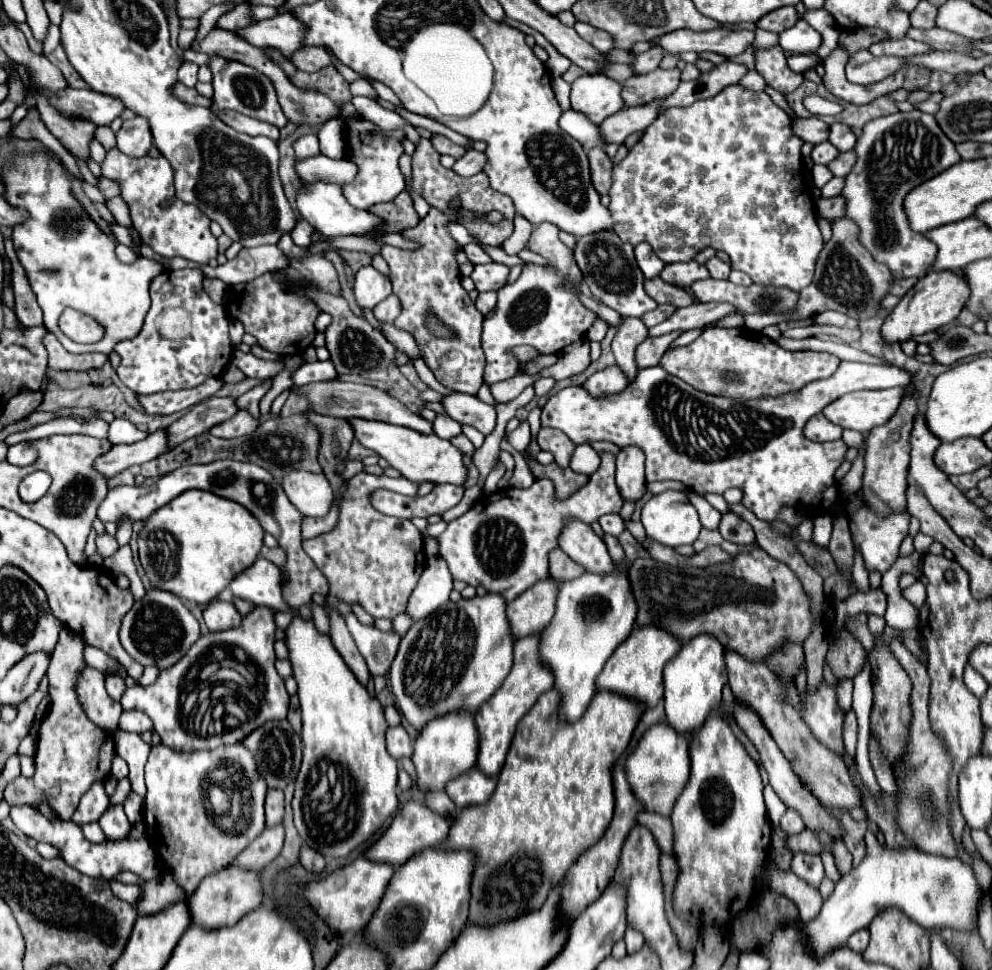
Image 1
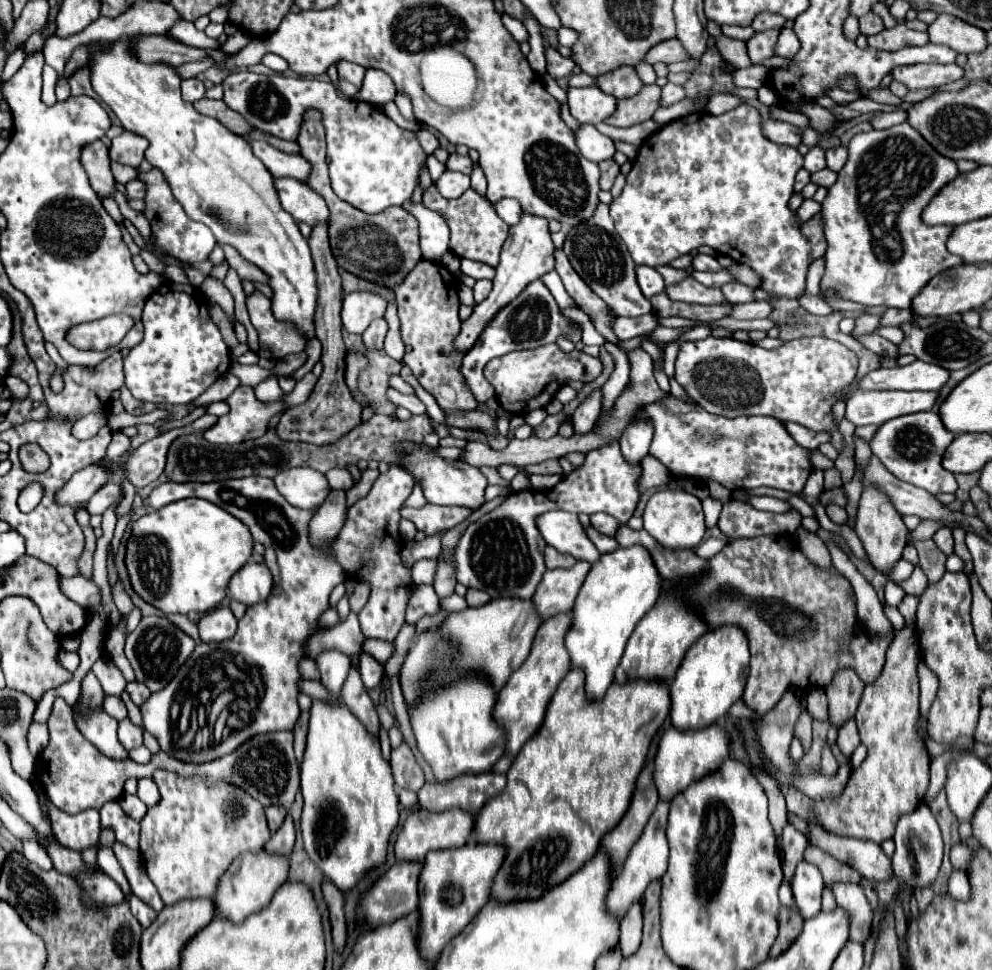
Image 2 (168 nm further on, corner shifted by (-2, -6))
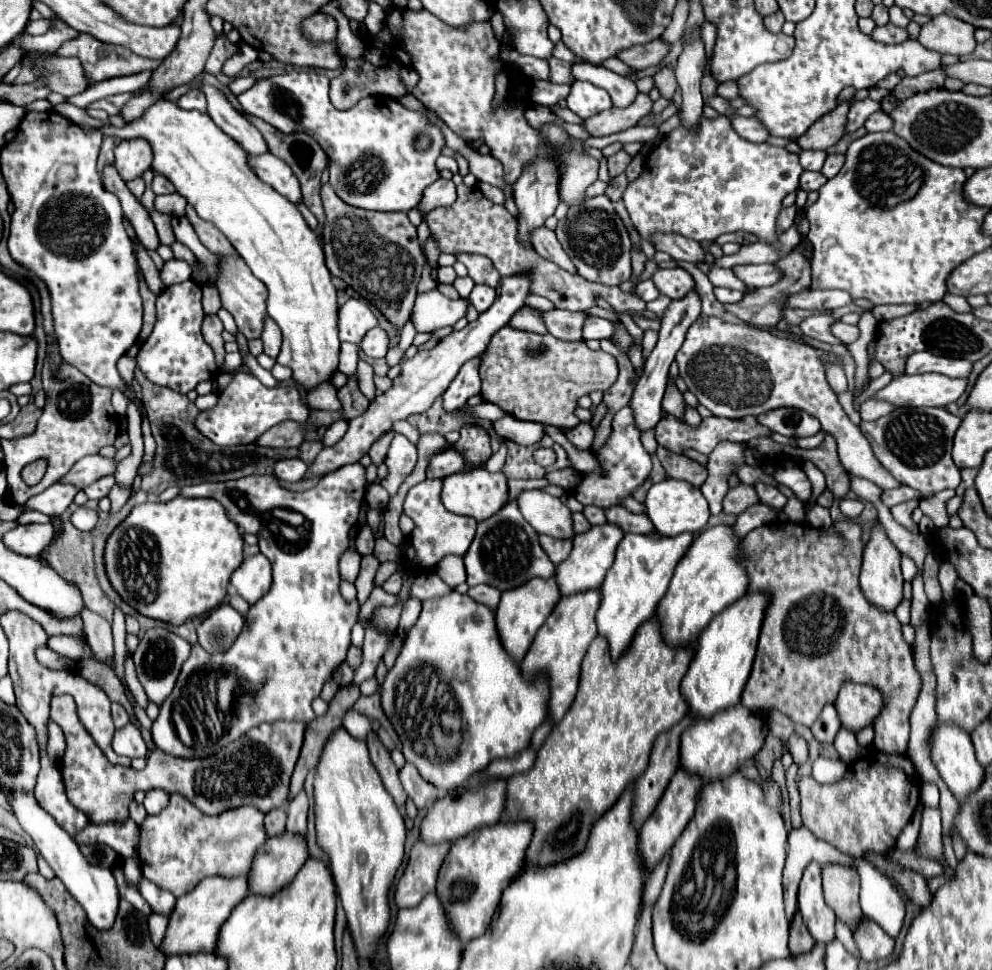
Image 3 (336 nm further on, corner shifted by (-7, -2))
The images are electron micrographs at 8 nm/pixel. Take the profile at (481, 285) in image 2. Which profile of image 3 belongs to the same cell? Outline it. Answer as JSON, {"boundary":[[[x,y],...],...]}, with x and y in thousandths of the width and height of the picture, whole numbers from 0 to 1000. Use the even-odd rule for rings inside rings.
{"boundary":[[[479,294],[475,304],[473,304],[473,310],[483,323],[487,323],[487,321],[491,321],[497,314],[499,298],[495,298],[493,294]]]}

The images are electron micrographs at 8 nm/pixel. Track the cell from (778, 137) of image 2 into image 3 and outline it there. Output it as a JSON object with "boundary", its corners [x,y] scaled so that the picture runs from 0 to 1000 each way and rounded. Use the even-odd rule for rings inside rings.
{"boundary":[[[739,121],[737,129],[743,139],[747,139],[749,143],[759,145],[759,147],[769,147],[775,141],[771,131],[759,121]]]}

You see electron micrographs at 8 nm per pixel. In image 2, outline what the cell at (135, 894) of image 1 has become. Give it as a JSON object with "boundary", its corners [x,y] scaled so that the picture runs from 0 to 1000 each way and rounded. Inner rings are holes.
{"boundary":[[[133,921],[127,925],[127,929],[129,929],[131,937],[133,937],[133,943],[137,943],[137,947],[139,947],[145,956],[149,956],[149,954],[157,947],[157,939],[155,939],[151,933],[147,933],[145,929],[137,927]]]}

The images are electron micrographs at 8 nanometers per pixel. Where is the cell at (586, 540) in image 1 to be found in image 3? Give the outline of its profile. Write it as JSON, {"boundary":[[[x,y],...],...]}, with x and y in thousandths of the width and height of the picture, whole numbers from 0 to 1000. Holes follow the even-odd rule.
{"boundary":[[[535,504],[535,506],[525,506],[519,514],[525,525],[525,531],[537,541],[541,549],[559,556],[578,554],[576,527],[561,512],[545,504]]]}

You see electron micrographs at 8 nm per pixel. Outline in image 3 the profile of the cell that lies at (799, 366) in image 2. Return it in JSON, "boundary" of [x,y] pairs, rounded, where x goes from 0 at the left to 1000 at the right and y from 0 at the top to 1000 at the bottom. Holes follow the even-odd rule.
{"boundary":[[[707,325],[693,341],[691,354],[686,356],[680,372],[684,387],[693,395],[695,403],[723,430],[753,430],[733,426],[755,426],[765,428],[783,420],[803,420],[828,434],[828,442],[838,446],[846,459],[846,473],[850,481],[862,490],[880,496],[888,504],[906,502],[904,496],[884,477],[876,455],[868,442],[858,436],[850,420],[846,418],[840,401],[832,391],[828,372],[842,374],[842,368],[816,356],[785,349],[773,341],[757,339],[753,335],[733,333],[725,327]]]}

